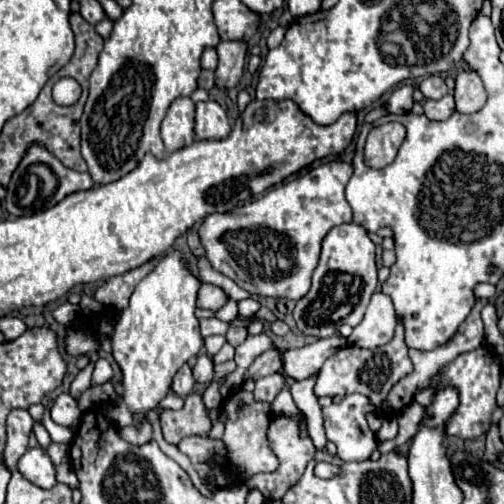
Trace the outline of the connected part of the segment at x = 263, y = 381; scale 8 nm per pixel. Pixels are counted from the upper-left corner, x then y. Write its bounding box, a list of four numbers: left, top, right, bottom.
[255,374,287,402]

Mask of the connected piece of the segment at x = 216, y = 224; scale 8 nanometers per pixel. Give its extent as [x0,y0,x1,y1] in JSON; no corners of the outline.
[199,160,353,300]

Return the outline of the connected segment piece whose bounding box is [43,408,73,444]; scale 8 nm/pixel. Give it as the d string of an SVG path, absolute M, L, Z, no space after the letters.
M49 408L45 410L43 426L49 430L49 434L51 434L51 438L53 438L55 442L65 442L65 444L69 444L69 442L73 440L73 432L69 432L67 428L61 428L61 426L57 426L55 422L51 422Z

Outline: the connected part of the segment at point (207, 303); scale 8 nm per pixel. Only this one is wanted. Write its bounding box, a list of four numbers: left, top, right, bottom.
[197,284,227,310]

